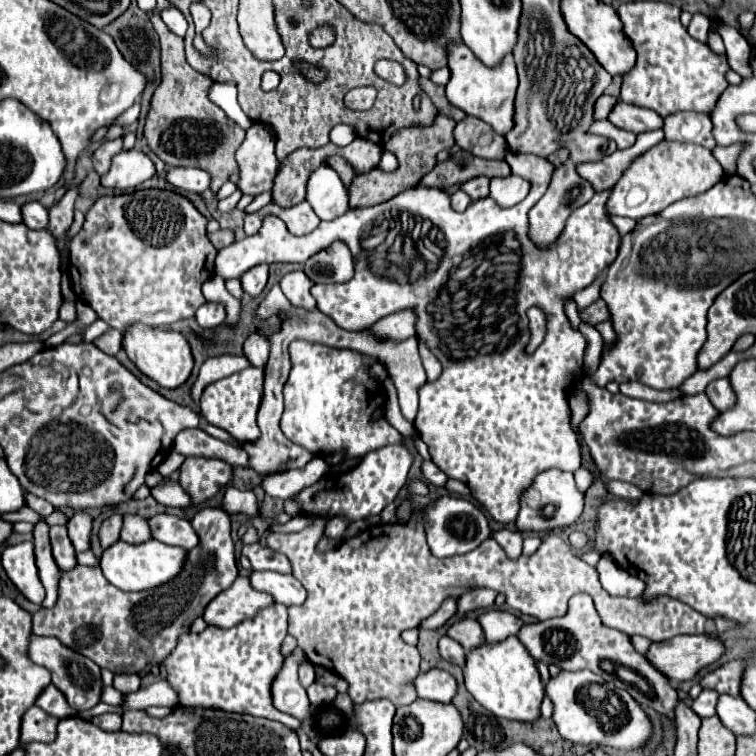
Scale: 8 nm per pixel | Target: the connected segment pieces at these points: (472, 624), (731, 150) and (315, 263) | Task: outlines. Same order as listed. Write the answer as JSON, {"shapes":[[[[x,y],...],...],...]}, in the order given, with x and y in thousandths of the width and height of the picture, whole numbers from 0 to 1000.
{"shapes":[[[[612,817],[612,820],[604,820],[594,828],[591,833],[591,841],[604,847],[615,862],[626,860],[631,852],[636,852],[642,844],[639,844],[639,833],[634,828],[631,820],[623,820],[623,817]]],[[[975,189],[964,193],[964,196],[954,196],[954,193],[946,193],[943,198],[943,206],[948,209],[948,214],[959,222],[962,230],[972,230],[972,209],[975,204],[980,202],[984,190]]],[[[446,317],[422,331],[422,336],[414,336],[403,347],[401,360],[417,376],[451,376],[467,368],[467,339],[462,328]]]]}

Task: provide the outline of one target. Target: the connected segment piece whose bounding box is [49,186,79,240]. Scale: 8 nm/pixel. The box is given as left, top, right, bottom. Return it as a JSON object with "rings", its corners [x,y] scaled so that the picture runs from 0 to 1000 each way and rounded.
{"rings":[[[97,246],[94,251],[89,251],[89,257],[83,259],[83,265],[65,278],[67,310],[75,312],[78,317],[86,317],[86,310],[89,310],[94,294],[97,294],[97,272],[99,272],[102,259],[104,259],[104,249]]]}

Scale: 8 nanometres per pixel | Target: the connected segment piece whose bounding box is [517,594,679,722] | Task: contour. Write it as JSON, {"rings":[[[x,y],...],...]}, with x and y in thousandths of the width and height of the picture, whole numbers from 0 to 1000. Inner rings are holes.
{"rings":[[[761,786],[753,794],[753,812],[745,817],[729,817],[724,823],[697,825],[687,833],[687,847],[697,857],[697,862],[721,878],[734,878],[742,886],[782,886],[798,899],[813,905],[816,910],[827,910],[851,937],[864,937],[893,955],[893,934],[898,921],[893,910],[872,892],[856,870],[840,862],[829,839],[819,833],[808,833],[792,823],[790,807],[782,796],[779,786]]]}

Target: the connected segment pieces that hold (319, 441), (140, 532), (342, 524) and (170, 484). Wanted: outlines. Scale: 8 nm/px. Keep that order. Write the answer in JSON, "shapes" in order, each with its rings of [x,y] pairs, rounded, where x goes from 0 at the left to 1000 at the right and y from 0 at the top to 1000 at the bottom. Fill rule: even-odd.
{"shapes":[[[[388,450],[382,455],[382,471],[385,471],[385,495],[374,516],[377,545],[372,553],[372,569],[385,585],[411,595],[419,603],[433,603],[446,595],[456,595],[459,606],[475,606],[496,595],[499,590],[530,585],[530,574],[509,553],[501,553],[496,558],[491,556],[491,548],[509,534],[509,519],[504,508],[493,503],[485,492],[485,484],[496,479],[493,474],[480,471],[475,466],[464,466],[464,463],[414,455],[406,450]]],[[[165,680],[163,683],[163,701],[160,701],[160,714],[171,717],[171,720],[187,720],[200,714],[197,706],[197,696],[194,688],[184,680]]],[[[440,685],[438,690],[433,690],[433,698],[430,698],[430,709],[438,712],[438,714],[451,714],[456,709],[456,701],[462,698],[462,688],[456,685]]],[[[217,631],[217,636],[210,646],[200,648],[200,656],[216,667],[216,669],[231,669],[231,672],[247,672],[253,669],[253,659],[234,636]]]]}

